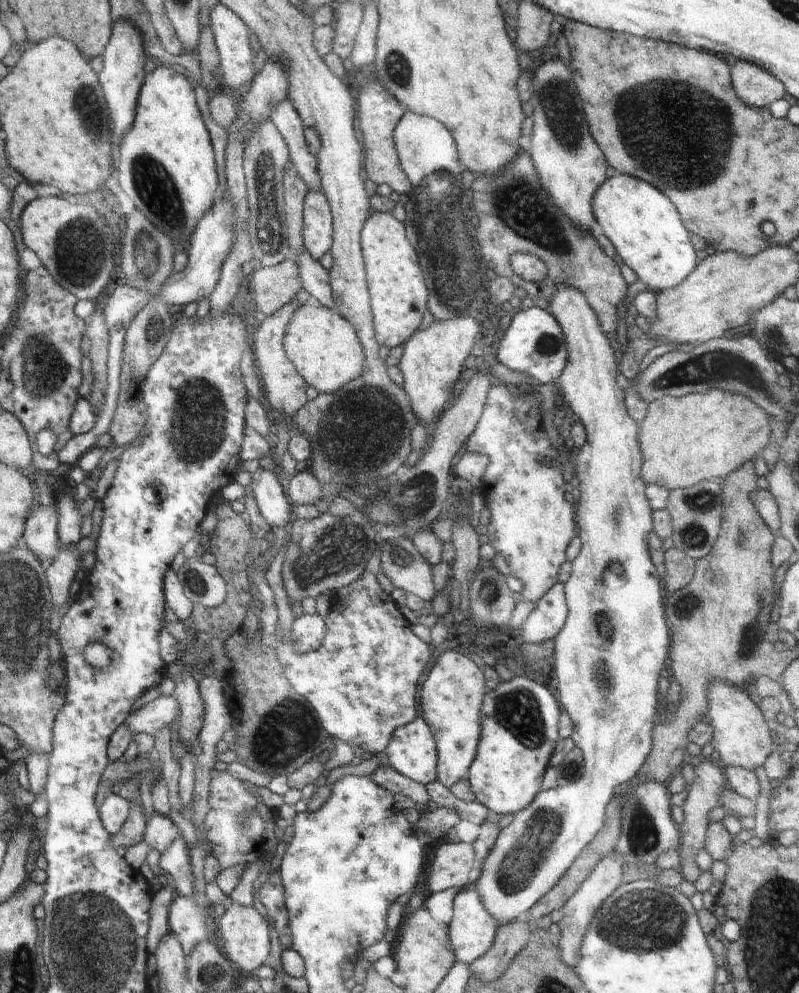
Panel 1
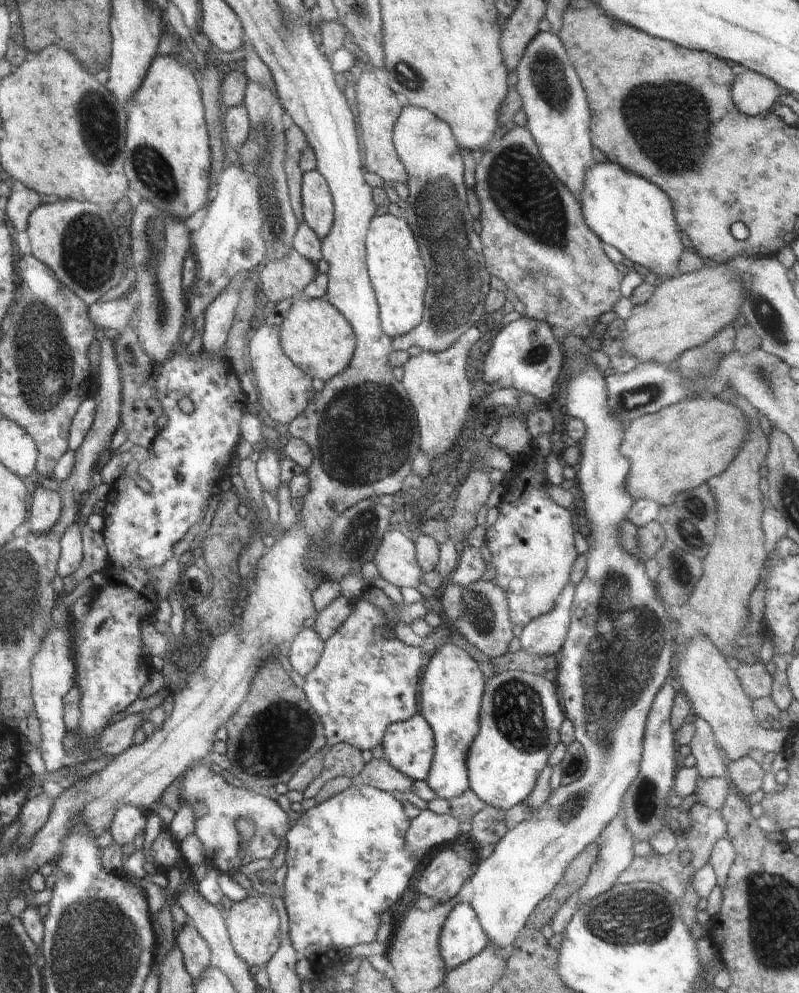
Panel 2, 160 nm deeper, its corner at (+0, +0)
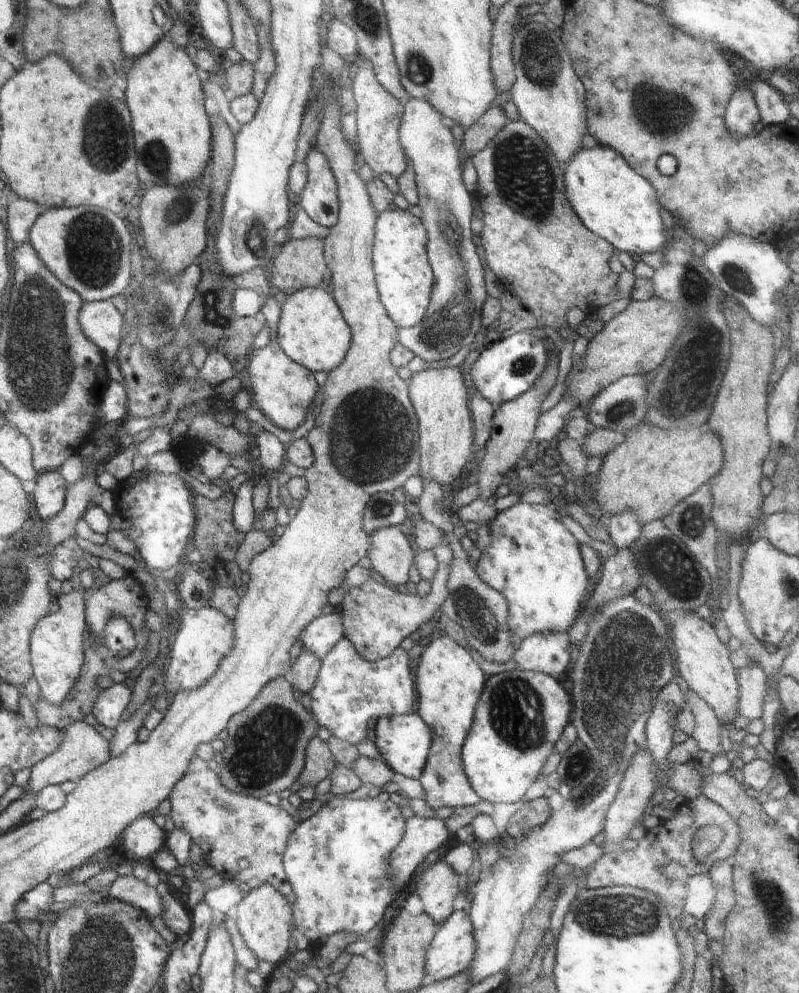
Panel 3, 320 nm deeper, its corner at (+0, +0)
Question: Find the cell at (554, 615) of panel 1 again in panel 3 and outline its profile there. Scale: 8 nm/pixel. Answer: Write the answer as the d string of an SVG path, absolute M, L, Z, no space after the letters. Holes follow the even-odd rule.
M567 632L534 634L523 638L513 658L518 663L517 669L542 672L554 678L564 674L565 678L572 664L572 650Z

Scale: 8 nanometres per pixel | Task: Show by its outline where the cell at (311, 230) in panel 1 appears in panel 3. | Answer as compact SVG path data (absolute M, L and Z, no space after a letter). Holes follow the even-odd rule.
M314 145L302 161L306 164L307 182L297 199L297 207L301 207L319 226L330 228L337 225L340 217L338 185L326 156Z

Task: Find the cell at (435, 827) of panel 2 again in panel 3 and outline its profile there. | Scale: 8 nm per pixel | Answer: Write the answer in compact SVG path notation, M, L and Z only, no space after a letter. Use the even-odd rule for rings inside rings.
M414 816L406 820L406 833L392 854L388 854L388 870L394 878L394 890L404 888L418 864L448 840L448 828L440 818Z

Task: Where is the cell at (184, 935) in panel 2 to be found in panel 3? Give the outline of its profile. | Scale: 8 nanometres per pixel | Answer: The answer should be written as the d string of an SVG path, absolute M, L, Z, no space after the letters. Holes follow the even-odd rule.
M166 876L160 880L157 890L160 904L163 905L160 917L166 920L166 926L176 934L177 938L181 940L187 937L193 930L192 915L188 908L184 908L184 904L175 898L173 888Z

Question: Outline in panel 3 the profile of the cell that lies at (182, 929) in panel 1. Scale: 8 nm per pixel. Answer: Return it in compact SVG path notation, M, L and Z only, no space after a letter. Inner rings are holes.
M136 874L120 876L108 895L110 898L126 900L134 906L140 906L150 917L160 917L163 905L158 898L158 890L150 887L146 880L140 880Z

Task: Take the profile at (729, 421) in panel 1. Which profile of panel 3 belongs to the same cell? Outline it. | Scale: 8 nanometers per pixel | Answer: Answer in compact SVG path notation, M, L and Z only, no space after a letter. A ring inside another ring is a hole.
M654 422L642 424L634 432L630 432L624 440L620 440L602 458L602 466L599 473L596 474L592 486L594 505L605 517L624 512L624 510L632 510L632 512L636 510L636 516L640 518L643 526L654 520L662 521L662 518L671 514L681 501L690 497L690 494L701 489L703 485L721 473L725 462L724 454L722 438L718 434L714 434L712 430L702 432L702 430L692 428L688 434L688 440L686 440L686 429L675 427L670 432Z

